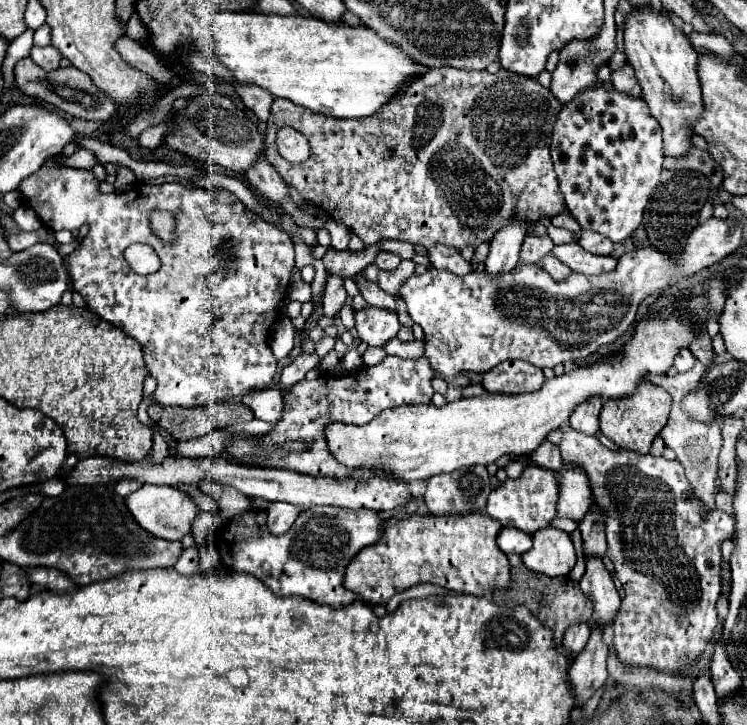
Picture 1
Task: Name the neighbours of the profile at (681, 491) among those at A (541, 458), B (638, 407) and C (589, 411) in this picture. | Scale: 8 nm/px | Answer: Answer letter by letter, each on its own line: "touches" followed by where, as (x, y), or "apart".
A: touches (561, 454)
B: touches (635, 452)
C: touches (581, 432)

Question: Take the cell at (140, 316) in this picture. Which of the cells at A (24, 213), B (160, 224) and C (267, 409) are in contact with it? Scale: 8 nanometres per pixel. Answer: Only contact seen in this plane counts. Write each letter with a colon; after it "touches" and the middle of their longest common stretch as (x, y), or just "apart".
A: touches (36, 212)
B: touches (154, 229)
C: touches (254, 390)

